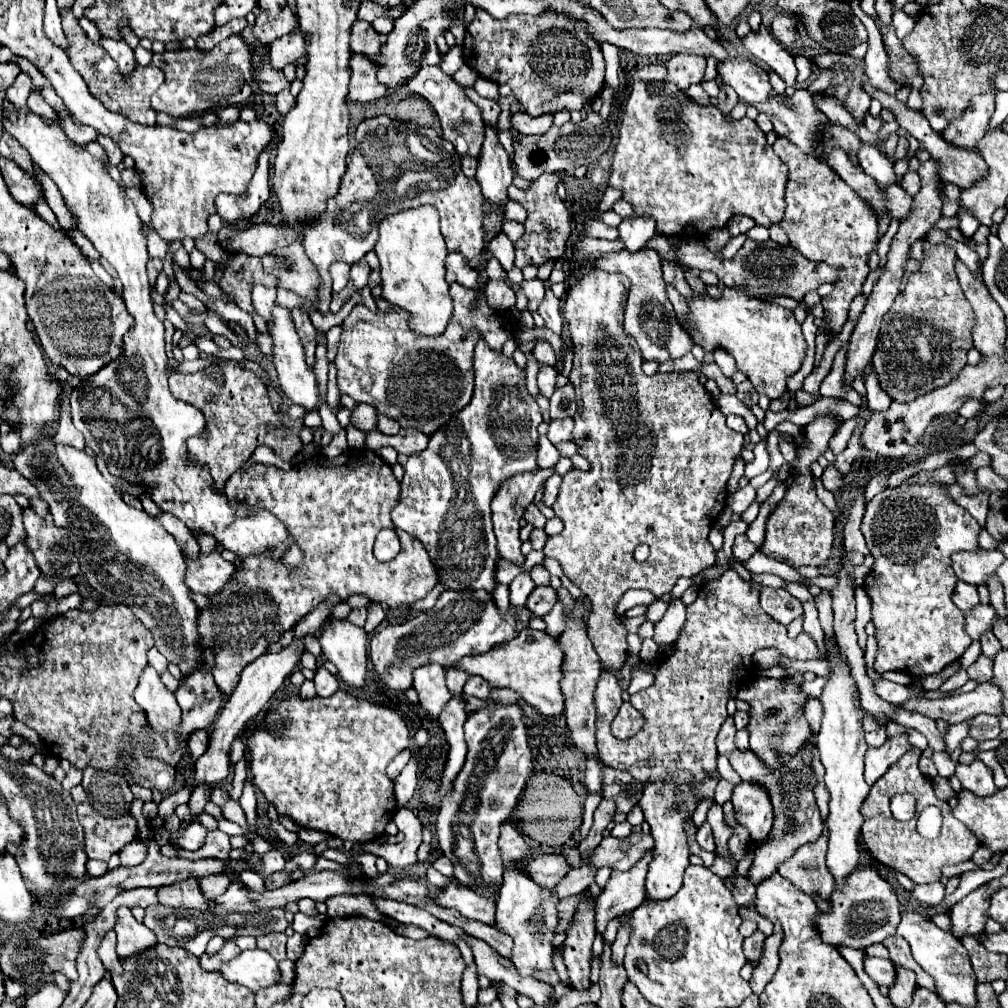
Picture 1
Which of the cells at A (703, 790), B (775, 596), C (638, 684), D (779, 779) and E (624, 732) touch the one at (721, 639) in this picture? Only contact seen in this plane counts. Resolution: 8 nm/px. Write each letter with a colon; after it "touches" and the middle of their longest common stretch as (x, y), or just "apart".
A: touches (695, 785)
B: touches (767, 612)
C: touches (646, 687)
D: touches (717, 736)
E: touches (615, 716)

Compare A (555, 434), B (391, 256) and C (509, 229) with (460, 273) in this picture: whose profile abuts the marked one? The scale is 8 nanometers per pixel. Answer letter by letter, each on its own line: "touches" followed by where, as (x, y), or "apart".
A: apart
B: touches (444, 270)
C: apart

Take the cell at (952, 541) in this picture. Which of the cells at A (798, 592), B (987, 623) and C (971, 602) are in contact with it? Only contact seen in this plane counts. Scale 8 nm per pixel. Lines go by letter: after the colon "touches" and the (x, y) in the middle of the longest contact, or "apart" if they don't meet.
A: apart
B: touches (965, 629)
C: touches (954, 603)

